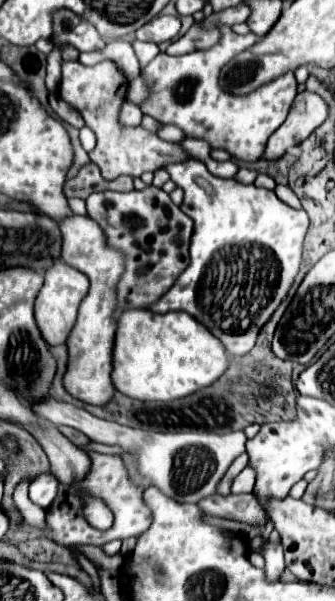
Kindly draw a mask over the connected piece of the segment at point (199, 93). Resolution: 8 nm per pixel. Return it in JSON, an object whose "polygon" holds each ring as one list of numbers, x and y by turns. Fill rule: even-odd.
{"polygon":[[219,24,221,38,207,50,195,50,185,56,155,56,143,70,141,78,149,88,149,96,141,102,141,112,153,116,161,124,179,126,189,138,203,138,213,148,227,148,231,156,255,162,263,156,269,136,285,122,297,96,297,80,293,72,259,86,257,90,237,96,219,84,221,68,239,52,251,48,259,36,239,36,227,24]]}

